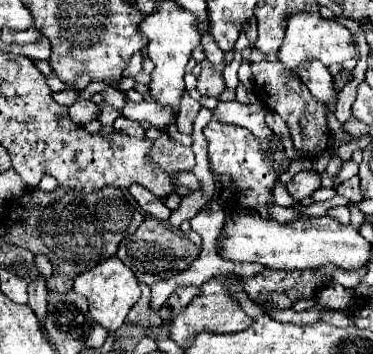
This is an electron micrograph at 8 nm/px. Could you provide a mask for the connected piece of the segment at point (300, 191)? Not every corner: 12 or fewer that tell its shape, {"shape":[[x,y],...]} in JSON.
{"shape":[[314,170],[298,172],[284,184],[294,200],[312,196],[320,188],[320,178]]}

